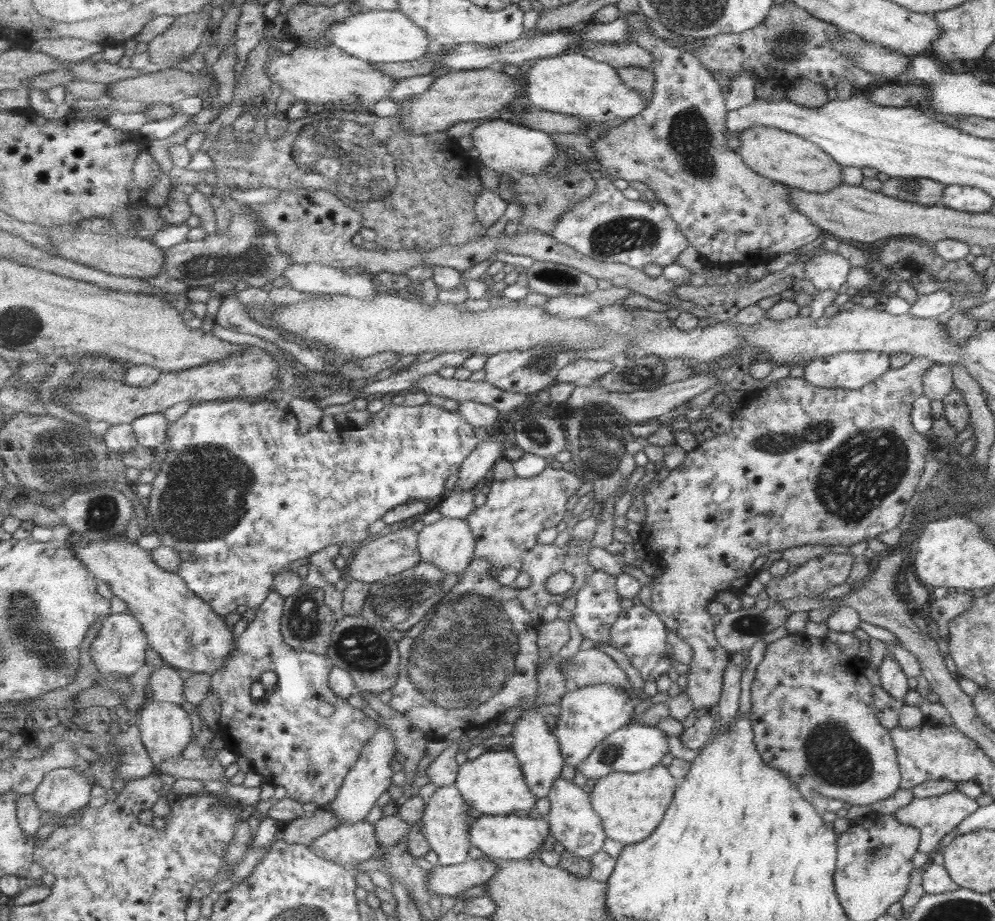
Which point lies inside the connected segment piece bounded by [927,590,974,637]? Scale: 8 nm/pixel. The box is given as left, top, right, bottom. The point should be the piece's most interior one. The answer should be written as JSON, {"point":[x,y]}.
{"point":[942,610]}

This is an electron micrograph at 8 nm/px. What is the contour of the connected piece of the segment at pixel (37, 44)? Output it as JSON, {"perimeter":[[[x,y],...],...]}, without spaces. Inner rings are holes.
{"perimeter":[[[55,38],[35,40],[30,50],[43,52],[51,58],[57,58],[59,62],[80,63],[93,54],[103,52],[105,48],[101,44],[79,38]]]}

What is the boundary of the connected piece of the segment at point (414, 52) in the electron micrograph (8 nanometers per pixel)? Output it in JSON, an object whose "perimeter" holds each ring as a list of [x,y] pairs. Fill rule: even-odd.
{"perimeter":[[[374,10],[355,13],[345,21],[335,23],[330,32],[331,42],[350,56],[373,64],[403,63],[418,61],[426,57],[434,46],[427,30],[413,22],[403,12]]]}

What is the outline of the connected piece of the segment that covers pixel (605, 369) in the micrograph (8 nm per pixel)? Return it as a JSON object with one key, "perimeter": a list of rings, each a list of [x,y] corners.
{"perimeter":[[[577,359],[561,369],[557,382],[573,382],[577,386],[598,384],[601,377],[606,376],[615,368],[613,362]]]}

